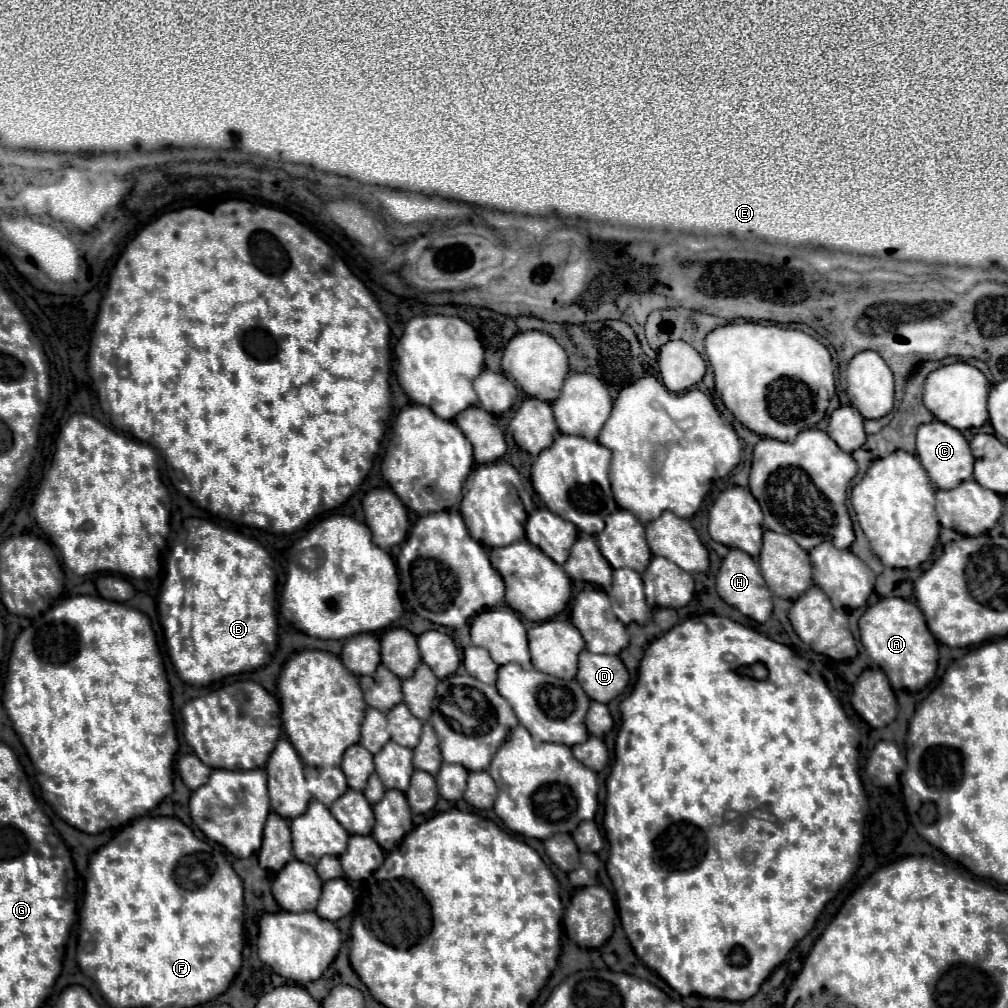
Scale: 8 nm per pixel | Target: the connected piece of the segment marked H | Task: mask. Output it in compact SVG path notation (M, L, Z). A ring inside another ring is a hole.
M730 548L728 556L722 560L722 566L716 576L716 592L726 604L730 604L732 608L740 610L744 616L756 622L766 622L772 614L772 594L764 584L758 564L752 560L752 556L738 548Z

